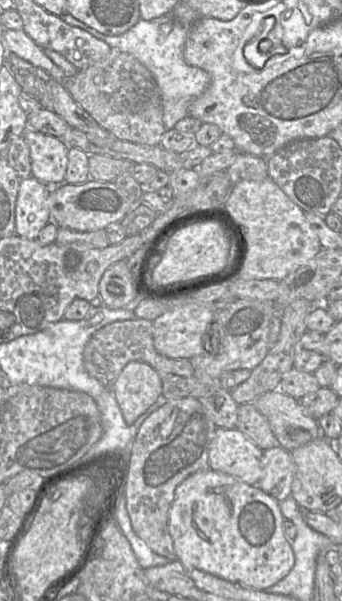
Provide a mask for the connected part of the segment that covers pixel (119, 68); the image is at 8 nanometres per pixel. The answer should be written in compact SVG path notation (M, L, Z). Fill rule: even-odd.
M117 48L104 59L81 69L63 80L75 102L116 138L136 143L158 145L166 132L162 99L152 73L134 56Z

